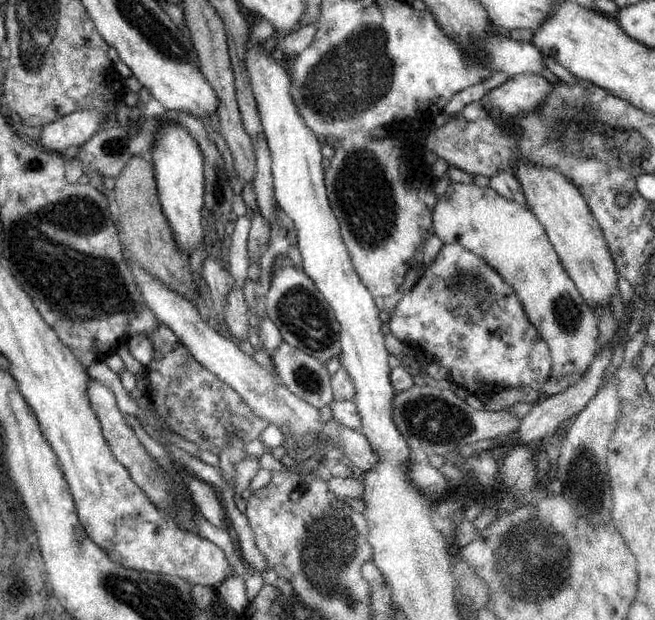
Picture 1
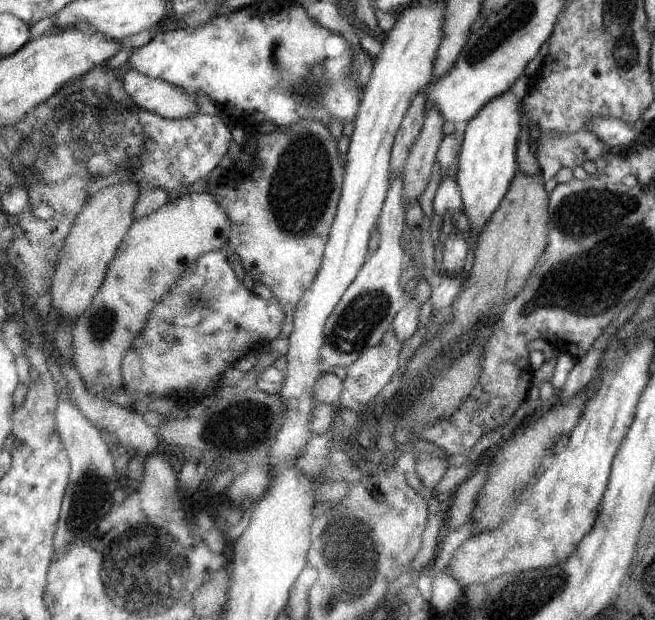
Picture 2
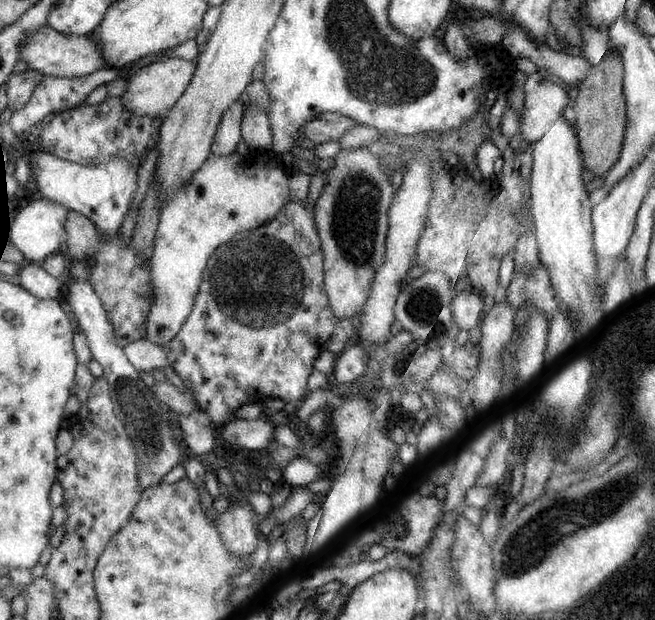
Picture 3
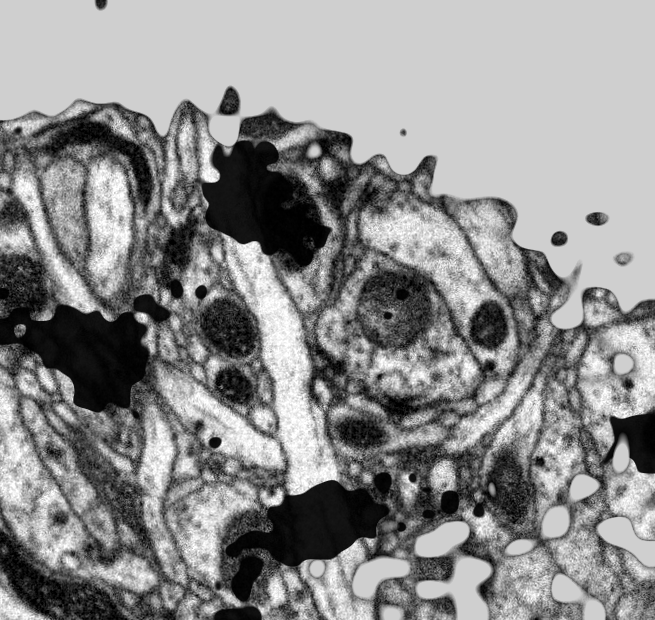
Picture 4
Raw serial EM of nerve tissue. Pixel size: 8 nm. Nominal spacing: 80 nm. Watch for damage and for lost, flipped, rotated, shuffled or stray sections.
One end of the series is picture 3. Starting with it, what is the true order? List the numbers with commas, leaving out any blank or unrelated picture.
3, 4, 1, 2

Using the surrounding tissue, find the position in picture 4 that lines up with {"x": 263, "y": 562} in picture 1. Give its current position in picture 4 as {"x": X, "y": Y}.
{"x": 183, "y": 569}

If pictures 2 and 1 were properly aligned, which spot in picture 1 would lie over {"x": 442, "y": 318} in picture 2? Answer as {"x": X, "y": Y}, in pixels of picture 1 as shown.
{"x": 225, "y": 319}

